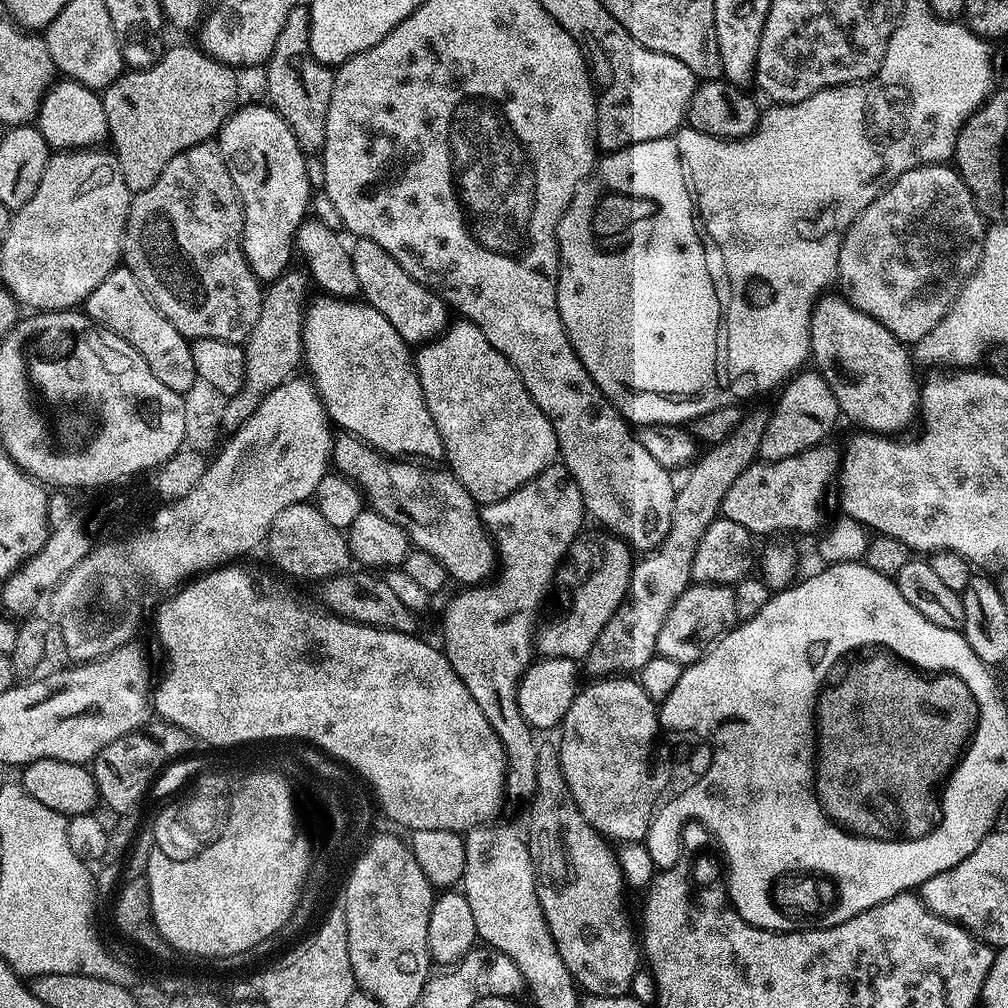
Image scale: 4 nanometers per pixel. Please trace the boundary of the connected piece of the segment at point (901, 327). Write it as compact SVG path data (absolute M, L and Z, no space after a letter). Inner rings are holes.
M947 163L923 164L914 170L906 170L906 174L902 174L888 187L883 188L878 194L878 198L874 198L874 202L870 202L870 206L866 206L866 210L862 210L862 214L858 214L858 218L852 223L850 230L846 230L838 254L838 270L836 271L839 291L848 303L853 304L858 310L862 310L862 314L866 314L882 326L886 326L886 330L890 330L890 334L894 334L894 338L898 338L905 346L914 346L948 313L950 306L956 300L957 294L960 293L960 288L978 266L984 249L985 231L986 221L981 216L966 182L960 177L955 167L949 166Z

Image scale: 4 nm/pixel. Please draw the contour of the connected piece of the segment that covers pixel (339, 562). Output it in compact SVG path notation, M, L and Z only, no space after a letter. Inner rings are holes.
M315 503L291 504L272 522L268 531L266 549L268 556L288 576L297 576L300 580L322 582L330 576L344 574L353 567L354 561L348 550L345 533L330 526L322 514L318 514Z

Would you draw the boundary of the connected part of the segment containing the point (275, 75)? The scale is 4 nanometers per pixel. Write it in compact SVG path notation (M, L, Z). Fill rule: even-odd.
M297 6L290 10L290 14L286 14L282 34L278 34L272 57L266 62L267 68L267 103L288 123L304 153L323 153L326 142L326 110L330 110L330 90L334 72L329 65L314 58L310 46L310 14L307 7Z

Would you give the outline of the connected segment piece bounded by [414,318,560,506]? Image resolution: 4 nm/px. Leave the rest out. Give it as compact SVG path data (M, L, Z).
M463 318L457 321L449 323L436 339L420 344L414 363L430 418L434 418L434 426L442 438L443 459L477 505L483 506L498 502L546 470L557 459L560 447L554 426L550 426L538 402L530 398L518 370L486 342L486 334L478 326Z

